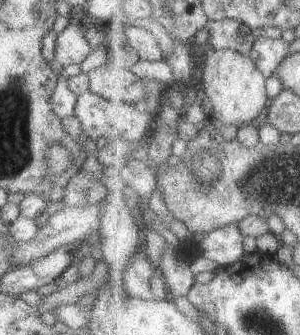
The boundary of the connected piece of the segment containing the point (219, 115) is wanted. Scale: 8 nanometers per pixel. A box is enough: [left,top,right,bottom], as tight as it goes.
[205,49,269,128]

